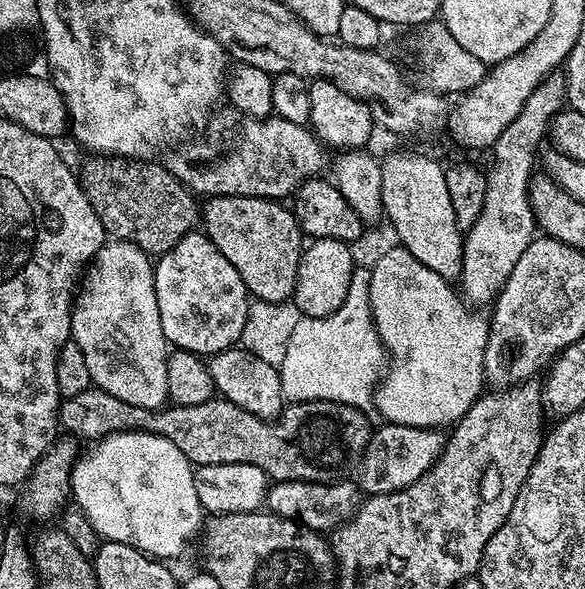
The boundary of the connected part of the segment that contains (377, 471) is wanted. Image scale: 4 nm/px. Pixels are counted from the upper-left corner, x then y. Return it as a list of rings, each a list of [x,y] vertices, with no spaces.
[[[389,422],[381,426],[383,428],[373,429],[370,445],[366,447],[360,465],[361,491],[376,496],[412,486],[416,478],[423,476],[438,461],[448,439],[447,433],[437,428],[413,428]]]

